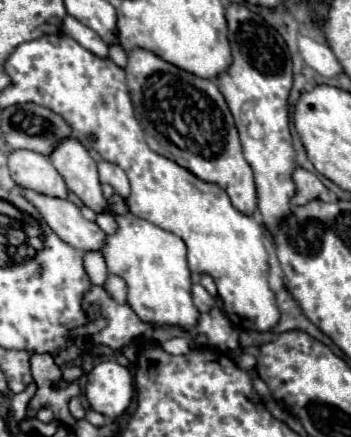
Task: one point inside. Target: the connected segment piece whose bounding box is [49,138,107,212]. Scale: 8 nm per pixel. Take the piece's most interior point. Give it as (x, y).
(79, 170)

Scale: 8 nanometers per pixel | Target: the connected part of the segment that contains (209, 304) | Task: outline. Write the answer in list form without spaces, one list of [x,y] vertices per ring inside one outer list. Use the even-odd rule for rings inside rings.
[[[193,284],[193,302],[199,312],[209,312],[215,306],[211,294],[201,284]]]

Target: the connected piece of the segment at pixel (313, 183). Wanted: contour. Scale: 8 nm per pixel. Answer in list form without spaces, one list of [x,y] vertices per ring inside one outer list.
[[[297,168],[293,172],[293,182],[297,186],[297,194],[291,198],[291,206],[305,206],[311,200],[329,202],[329,192],[315,174],[303,168]]]

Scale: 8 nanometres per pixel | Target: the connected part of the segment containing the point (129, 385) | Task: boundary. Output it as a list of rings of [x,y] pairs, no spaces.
[[[101,362],[87,376],[85,394],[93,410],[115,420],[129,408],[133,400],[133,376],[117,362]]]

